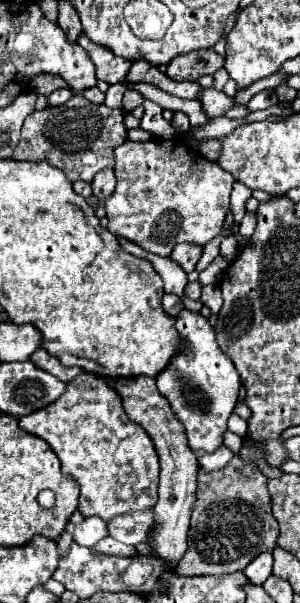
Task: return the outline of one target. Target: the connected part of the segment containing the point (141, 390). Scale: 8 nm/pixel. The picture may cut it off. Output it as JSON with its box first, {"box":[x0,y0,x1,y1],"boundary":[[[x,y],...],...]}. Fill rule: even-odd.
{"box":[109,378,197,566],"boundary":[[[131,378],[131,382],[109,382],[123,398],[123,408],[127,416],[143,426],[143,430],[151,436],[155,450],[161,462],[161,482],[159,482],[159,502],[155,504],[155,518],[159,518],[159,526],[155,526],[155,542],[159,542],[159,550],[155,554],[177,566],[187,550],[187,530],[189,530],[189,514],[195,504],[197,490],[197,456],[187,446],[185,428],[171,410],[167,398],[159,394],[153,378]]]}

